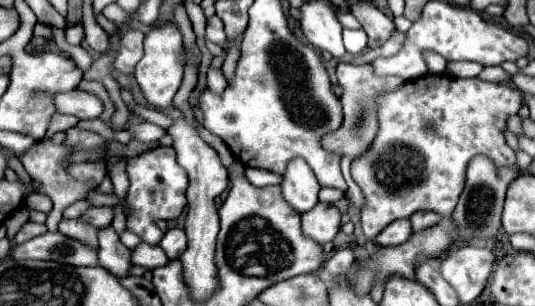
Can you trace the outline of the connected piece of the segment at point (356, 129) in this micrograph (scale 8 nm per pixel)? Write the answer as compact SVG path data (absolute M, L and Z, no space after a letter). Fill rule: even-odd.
M339 63L337 67L337 79L339 79L339 85L343 87L343 95L341 95L341 105L343 105L343 123L337 131L333 133L327 133L321 143L327 151L333 151L337 153L339 157L347 155L351 159L359 159L359 155L363 155L375 135L377 135L377 127L379 127L379 121L377 121L377 97L381 97L383 93L389 93L389 91L395 91L397 87L401 87L405 81L401 77L385 77L385 75L375 75L373 71L373 65L367 65L367 67L355 67L351 63Z

